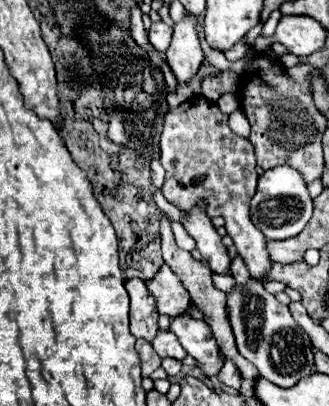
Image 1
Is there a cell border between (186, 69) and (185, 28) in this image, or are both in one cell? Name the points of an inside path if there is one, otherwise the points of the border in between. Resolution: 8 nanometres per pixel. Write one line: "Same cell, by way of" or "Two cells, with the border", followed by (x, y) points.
Same cell, by way of (184, 49)

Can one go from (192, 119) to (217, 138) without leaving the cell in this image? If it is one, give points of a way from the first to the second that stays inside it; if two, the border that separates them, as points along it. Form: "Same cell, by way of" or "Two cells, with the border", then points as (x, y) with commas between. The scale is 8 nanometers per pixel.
Same cell, by way of (206, 127)

